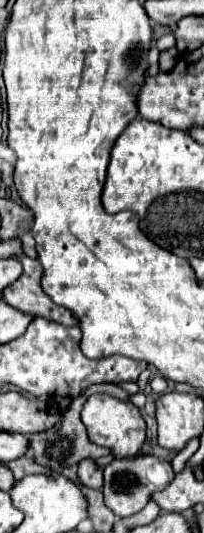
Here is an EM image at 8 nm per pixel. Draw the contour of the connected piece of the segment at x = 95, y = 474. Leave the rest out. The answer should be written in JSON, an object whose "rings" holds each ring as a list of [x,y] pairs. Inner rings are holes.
{"rings":[[[87,458],[85,462],[79,462],[79,472],[77,474],[79,474],[81,484],[85,484],[89,488],[101,488],[103,486],[103,470],[91,458]]]}

